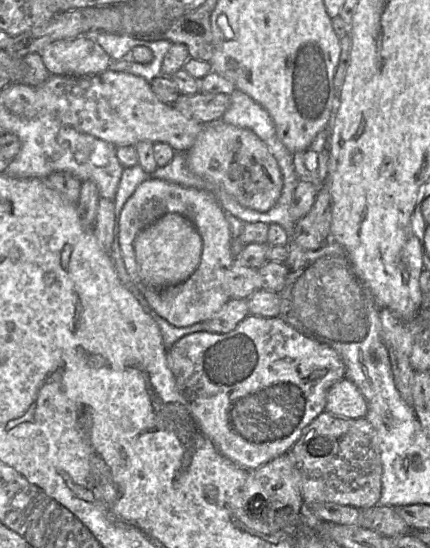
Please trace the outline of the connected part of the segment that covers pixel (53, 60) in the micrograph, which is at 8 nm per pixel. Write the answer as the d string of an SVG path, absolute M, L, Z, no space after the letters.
M93 36L54 41L45 46L40 55L50 75L92 76L105 72L112 64Z

